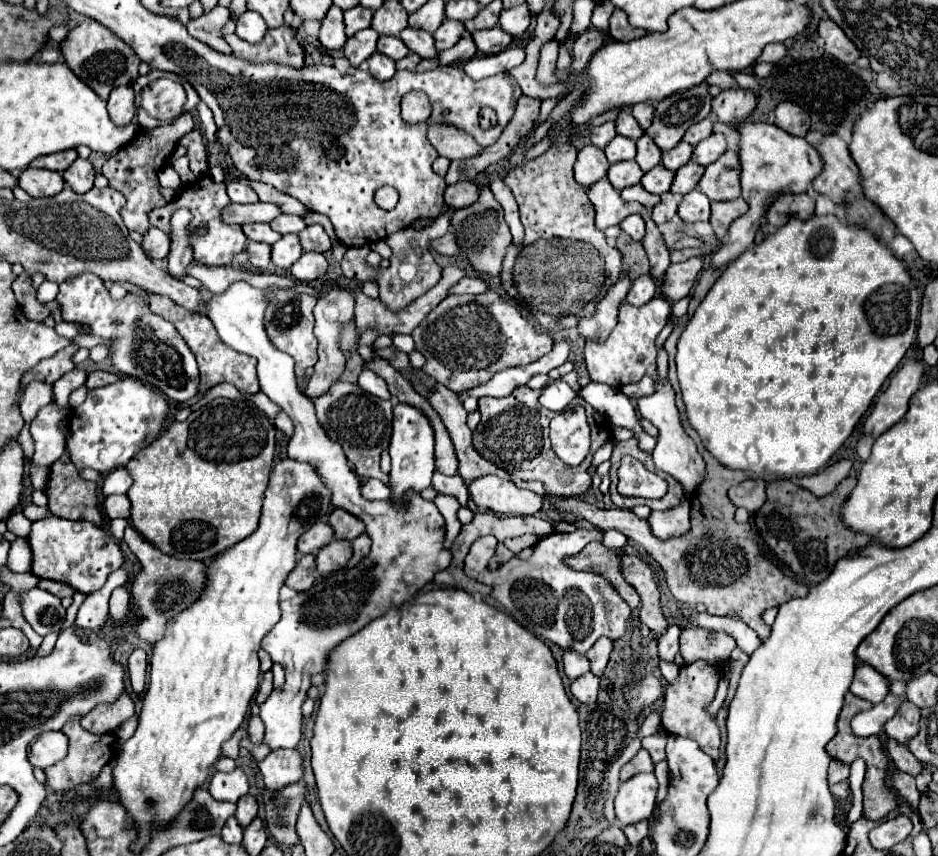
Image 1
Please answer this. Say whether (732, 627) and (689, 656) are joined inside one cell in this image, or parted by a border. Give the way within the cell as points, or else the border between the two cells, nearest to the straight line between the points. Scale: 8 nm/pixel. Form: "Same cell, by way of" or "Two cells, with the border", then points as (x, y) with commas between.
Two cells, with the border (691, 625), (701, 626), (702, 628), (724, 631), (725, 633), (729, 633), (729, 635), (732, 635), (735, 638), (736, 646)

